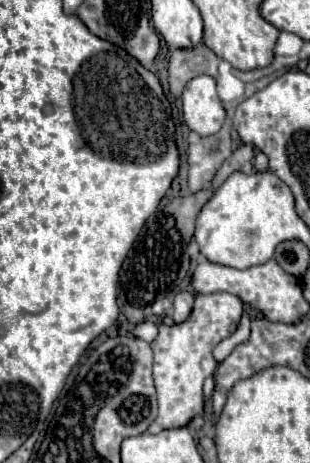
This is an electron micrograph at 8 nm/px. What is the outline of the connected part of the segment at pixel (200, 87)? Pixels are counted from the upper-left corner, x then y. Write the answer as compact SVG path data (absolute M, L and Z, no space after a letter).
M209 75L195 77L181 97L185 125L201 137L215 135L225 121L225 109L215 91L215 79Z

